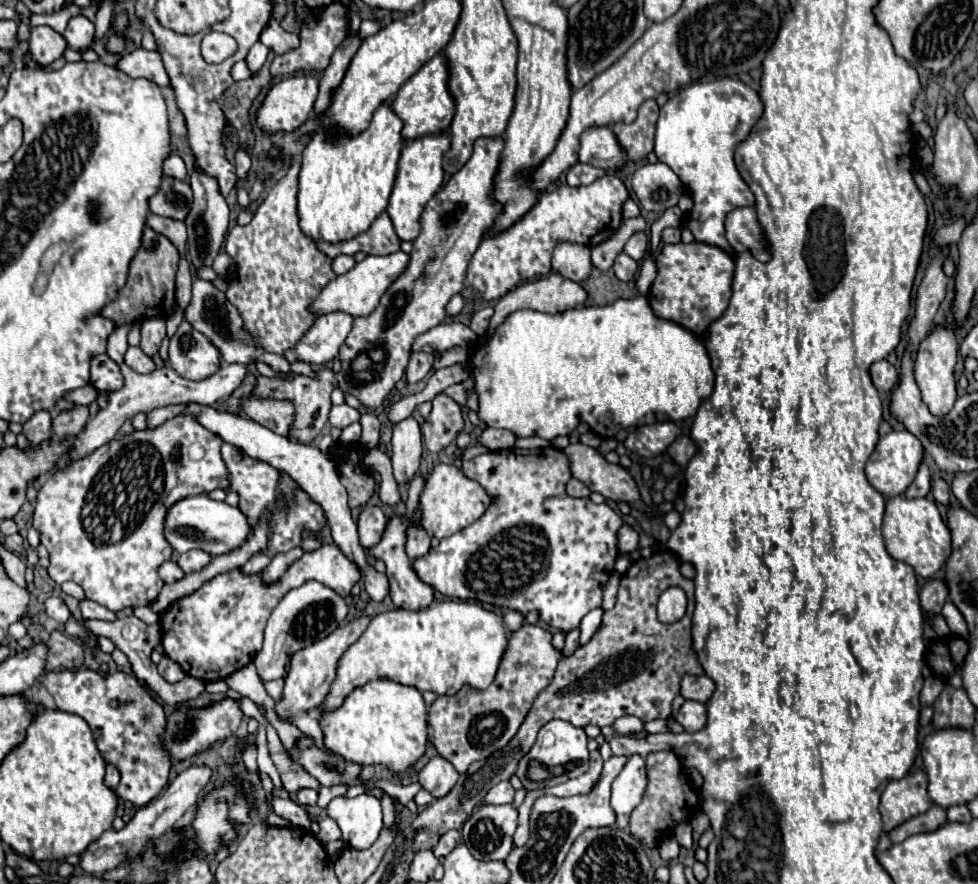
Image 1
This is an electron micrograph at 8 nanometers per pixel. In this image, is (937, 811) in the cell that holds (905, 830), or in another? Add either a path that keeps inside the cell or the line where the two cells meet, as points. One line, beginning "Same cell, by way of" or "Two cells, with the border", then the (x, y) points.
Same cell, by way of (922, 819)

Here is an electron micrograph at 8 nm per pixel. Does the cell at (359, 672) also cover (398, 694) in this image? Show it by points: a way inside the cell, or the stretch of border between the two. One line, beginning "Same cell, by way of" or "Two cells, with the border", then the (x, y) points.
Two cells, with the border (345, 696), (350, 694), (355, 688), (364, 686), (367, 682), (377, 678), (388, 678), (393, 680), (393, 682), (417, 688), (422, 693)

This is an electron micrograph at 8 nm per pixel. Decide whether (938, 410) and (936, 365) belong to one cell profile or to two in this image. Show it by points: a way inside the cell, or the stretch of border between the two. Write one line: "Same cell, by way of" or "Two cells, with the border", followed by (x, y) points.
Same cell, by way of (936, 388)

